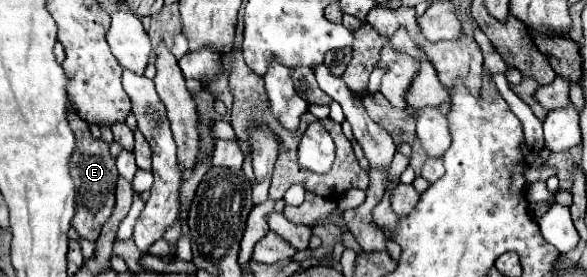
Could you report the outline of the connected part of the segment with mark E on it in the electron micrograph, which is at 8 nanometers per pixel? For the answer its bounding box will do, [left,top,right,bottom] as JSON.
[69,125,117,241]

